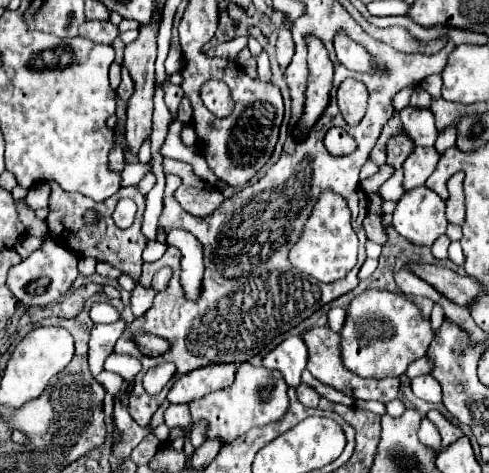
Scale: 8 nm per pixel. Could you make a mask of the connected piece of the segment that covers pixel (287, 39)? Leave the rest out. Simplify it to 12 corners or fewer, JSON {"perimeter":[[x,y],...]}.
{"perimeter":[[278,29],[276,57],[286,69],[294,57],[292,33]]}

